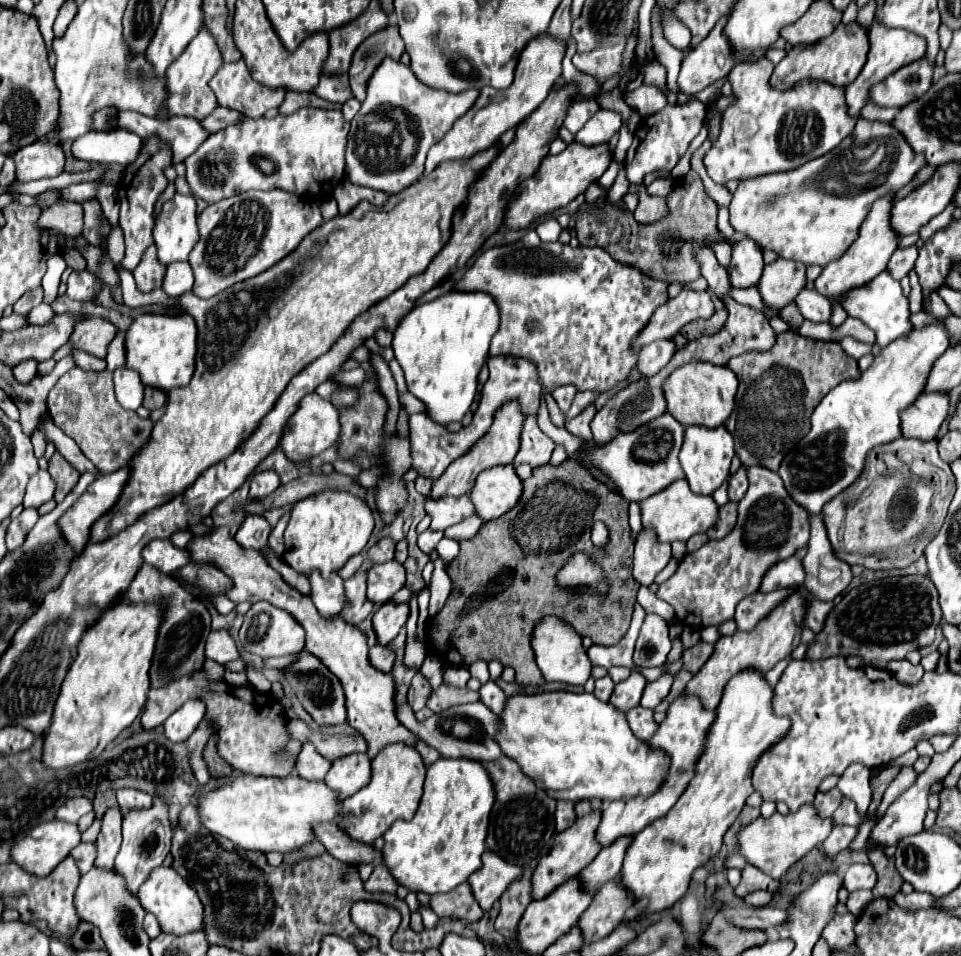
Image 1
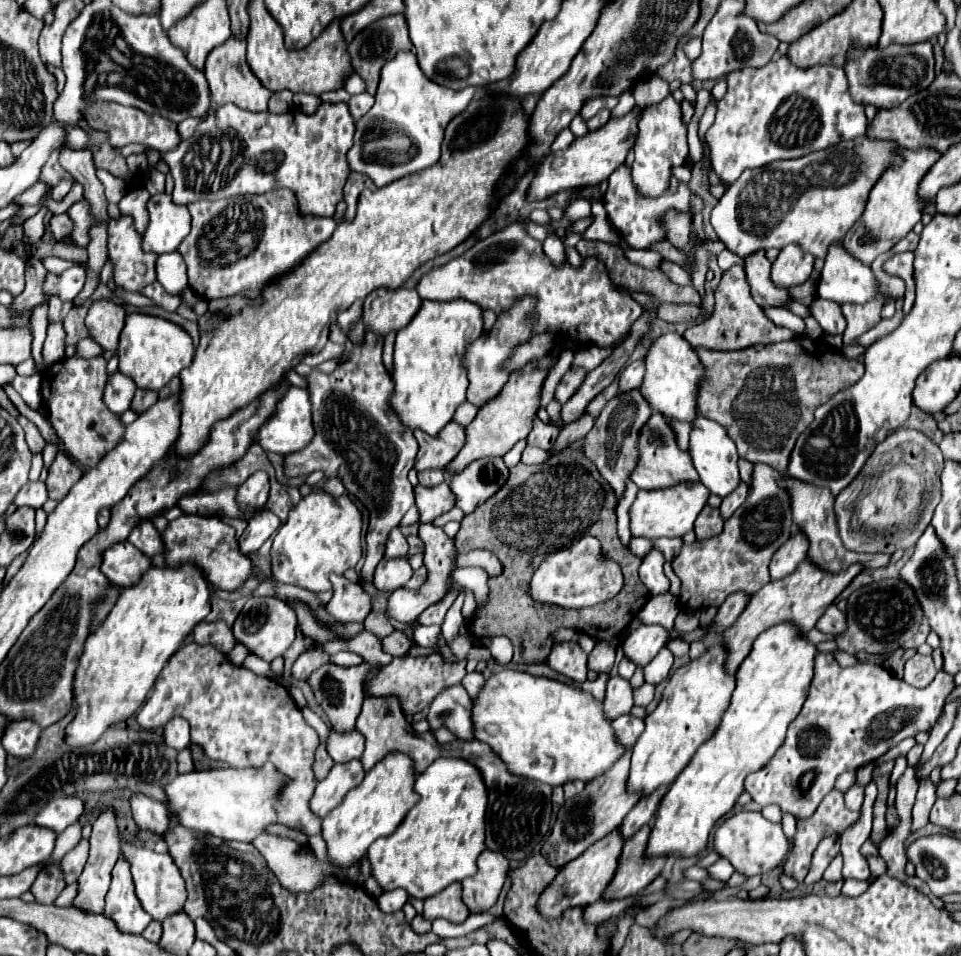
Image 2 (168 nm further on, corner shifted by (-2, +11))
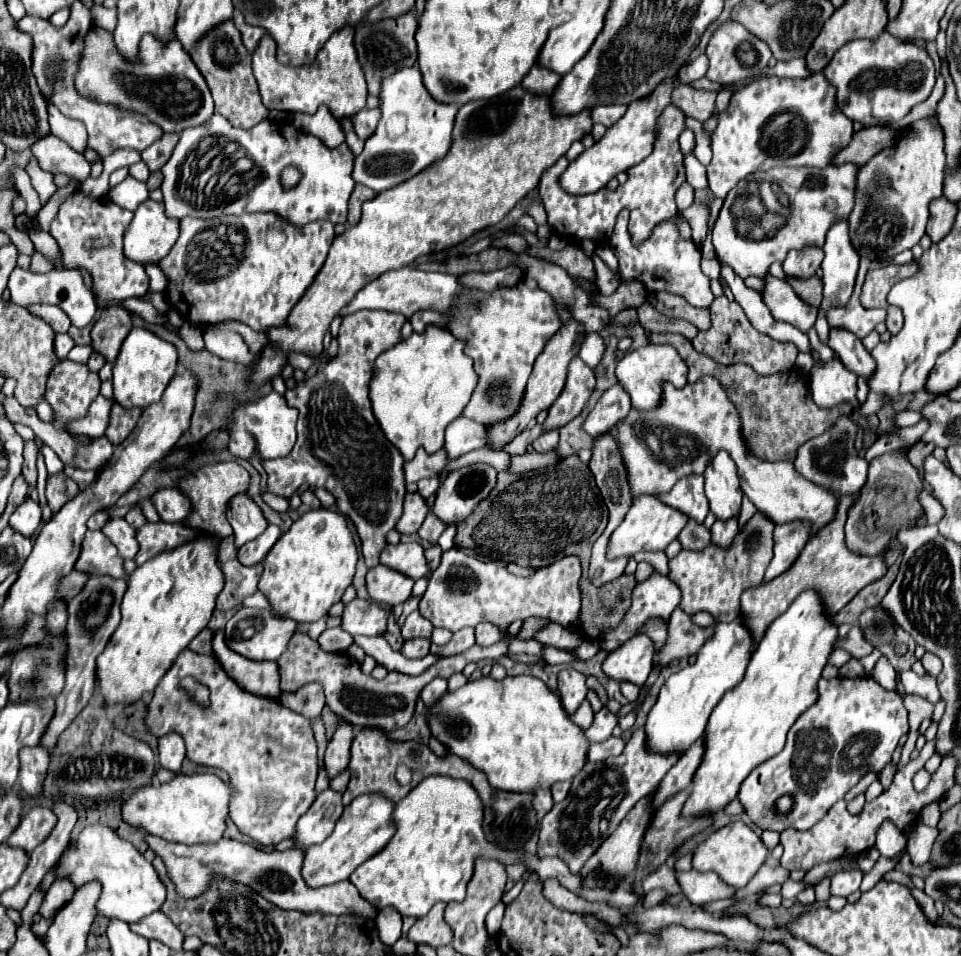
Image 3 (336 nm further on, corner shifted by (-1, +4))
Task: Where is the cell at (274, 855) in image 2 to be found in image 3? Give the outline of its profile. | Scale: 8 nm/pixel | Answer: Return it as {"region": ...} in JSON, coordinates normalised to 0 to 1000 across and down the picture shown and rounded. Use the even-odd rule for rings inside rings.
{"region":[[[151,874],[155,887],[170,900],[174,908],[176,921],[182,925],[182,933],[188,939],[205,939],[215,933],[222,918],[234,918],[253,927],[263,929],[267,935],[278,939],[278,944],[294,950],[294,952],[311,952],[317,956],[336,954],[336,956],[363,956],[374,960],[388,962],[392,958],[390,948],[374,937],[365,923],[357,921],[349,927],[336,927],[332,931],[324,931],[315,927],[315,918],[311,918],[311,906],[315,902],[315,891],[297,889],[297,891],[274,891],[259,883],[251,883],[245,879],[232,879],[222,883],[180,883],[163,874]]]}

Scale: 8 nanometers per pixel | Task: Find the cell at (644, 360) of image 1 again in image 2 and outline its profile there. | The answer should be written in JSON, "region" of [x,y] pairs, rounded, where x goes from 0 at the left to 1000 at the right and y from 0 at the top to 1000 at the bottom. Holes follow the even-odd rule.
{"region":[[[670,373],[664,376],[664,378],[658,378],[647,390],[645,390],[645,409],[656,409],[660,405],[666,405],[668,403],[668,396],[670,396]]]}

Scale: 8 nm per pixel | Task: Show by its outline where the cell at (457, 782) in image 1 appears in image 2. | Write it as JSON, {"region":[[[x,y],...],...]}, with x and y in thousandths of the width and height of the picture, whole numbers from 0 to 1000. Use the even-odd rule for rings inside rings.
{"region":[[[454,794],[450,802],[445,802],[441,809],[435,811],[433,815],[433,829],[437,832],[437,838],[416,865],[404,876],[395,876],[387,886],[383,886],[383,899],[387,903],[387,915],[400,928],[400,932],[418,928],[422,930],[429,938],[443,940],[447,936],[458,934],[472,922],[481,922],[489,915],[495,913],[495,899],[497,894],[506,888],[505,869],[506,869],[506,847],[508,844],[508,827],[502,817],[499,806],[483,794]]]}

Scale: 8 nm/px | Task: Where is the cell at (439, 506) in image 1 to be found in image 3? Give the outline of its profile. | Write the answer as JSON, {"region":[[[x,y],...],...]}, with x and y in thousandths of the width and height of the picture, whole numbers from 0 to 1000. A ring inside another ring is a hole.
{"region":[[[424,515],[421,523],[419,523],[419,538],[413,544],[411,554],[415,559],[421,559],[421,561],[432,559],[436,554],[436,550],[440,548],[444,536],[446,536],[446,531],[444,531],[442,523],[438,521],[438,517],[436,515]]]}

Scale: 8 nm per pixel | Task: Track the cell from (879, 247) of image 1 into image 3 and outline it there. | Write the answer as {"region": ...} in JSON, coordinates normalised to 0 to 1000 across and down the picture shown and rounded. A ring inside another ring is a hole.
{"region":[[[960,123],[948,130],[927,155],[919,155],[894,176],[890,215],[881,230],[890,262],[896,268],[915,272],[915,266],[929,268],[956,255],[967,228],[967,211],[979,205],[981,184],[981,136],[977,128]]]}

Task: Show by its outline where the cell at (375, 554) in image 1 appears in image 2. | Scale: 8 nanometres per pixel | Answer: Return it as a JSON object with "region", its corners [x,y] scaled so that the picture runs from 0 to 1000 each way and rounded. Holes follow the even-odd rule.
{"region":[[[408,553],[406,560],[404,560],[404,566],[402,566],[402,583],[408,585],[408,583],[416,583],[416,581],[422,581],[425,576],[425,568],[422,568],[422,562],[416,558],[416,553]]]}

